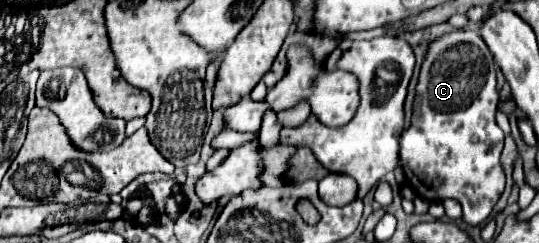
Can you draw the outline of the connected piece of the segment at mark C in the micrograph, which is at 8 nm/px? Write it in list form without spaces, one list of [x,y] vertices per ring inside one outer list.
[[[458,30],[446,36],[436,38],[424,58],[418,82],[418,94],[414,102],[412,124],[404,130],[400,138],[401,165],[408,184],[416,194],[428,202],[442,202],[452,198],[462,206],[462,220],[468,226],[480,226],[492,214],[494,204],[504,192],[506,176],[500,164],[500,154],[504,146],[504,132],[498,128],[494,114],[498,106],[498,88],[496,88],[496,66],[494,58],[484,44],[484,40],[472,30]]]

